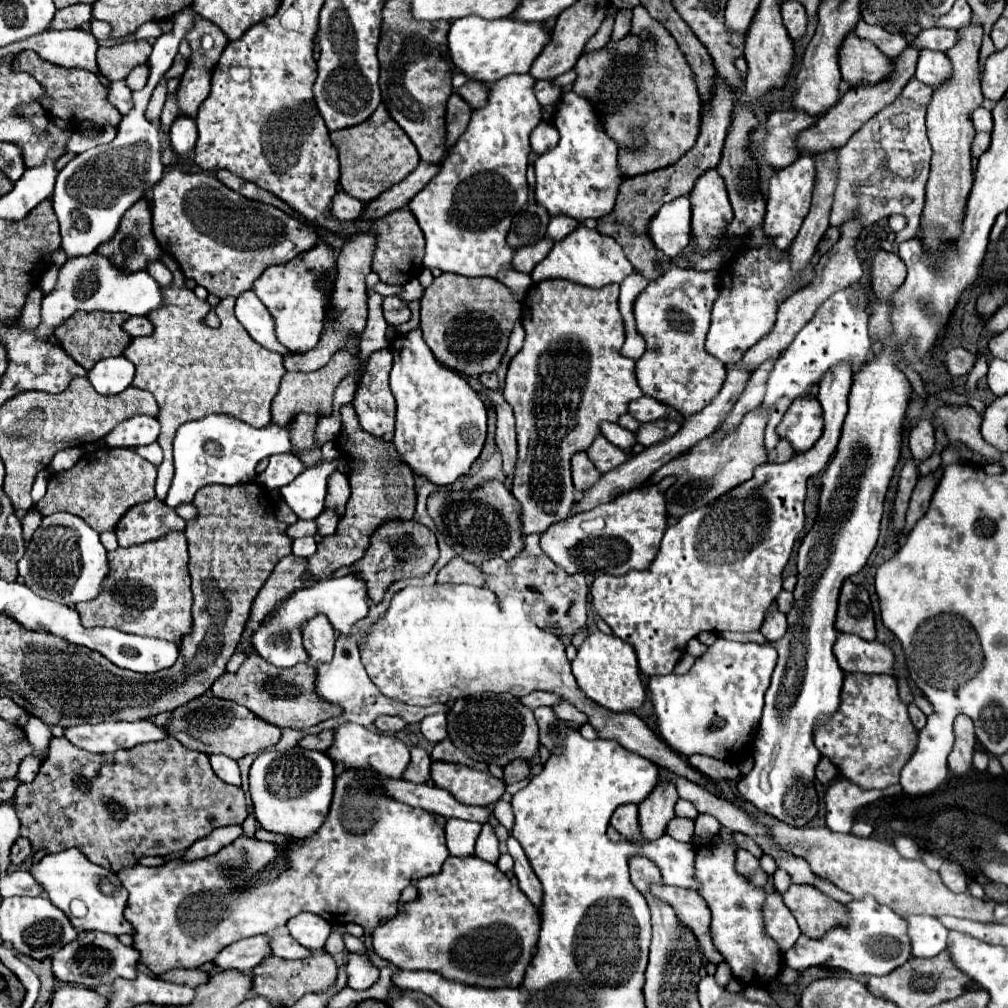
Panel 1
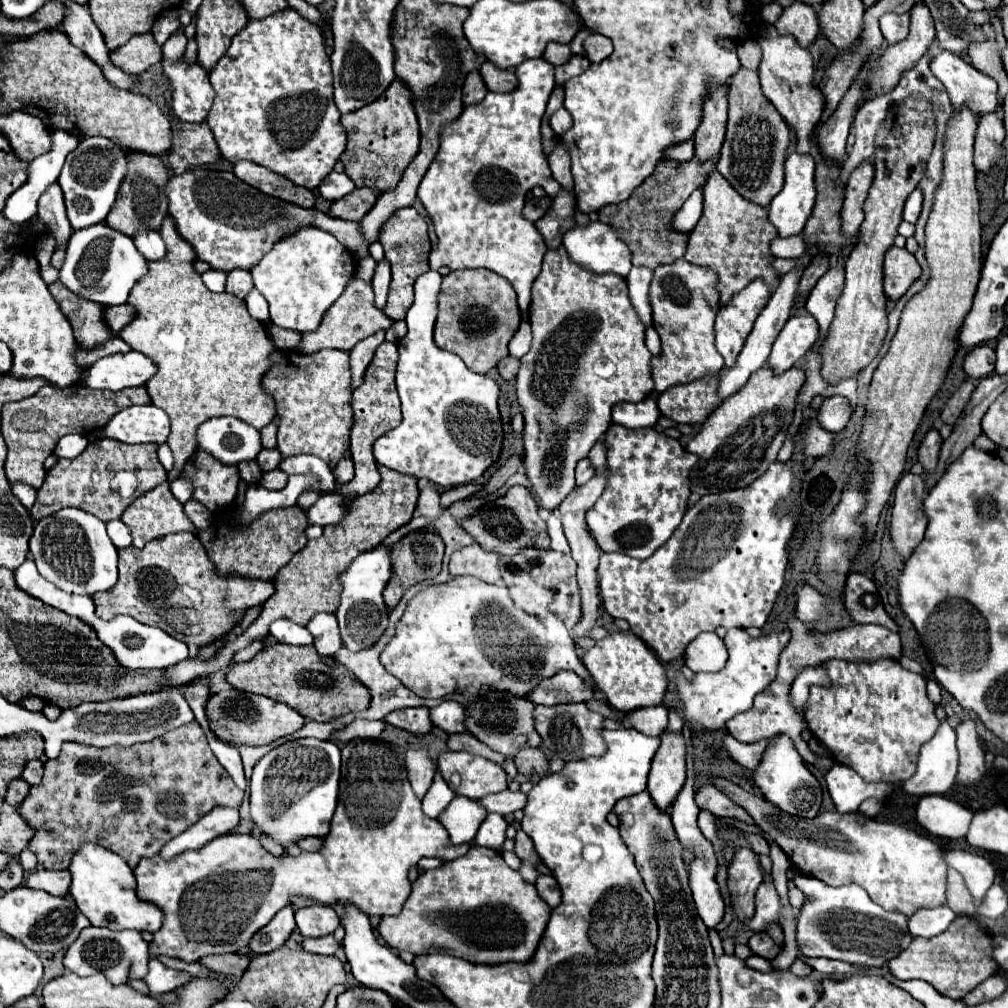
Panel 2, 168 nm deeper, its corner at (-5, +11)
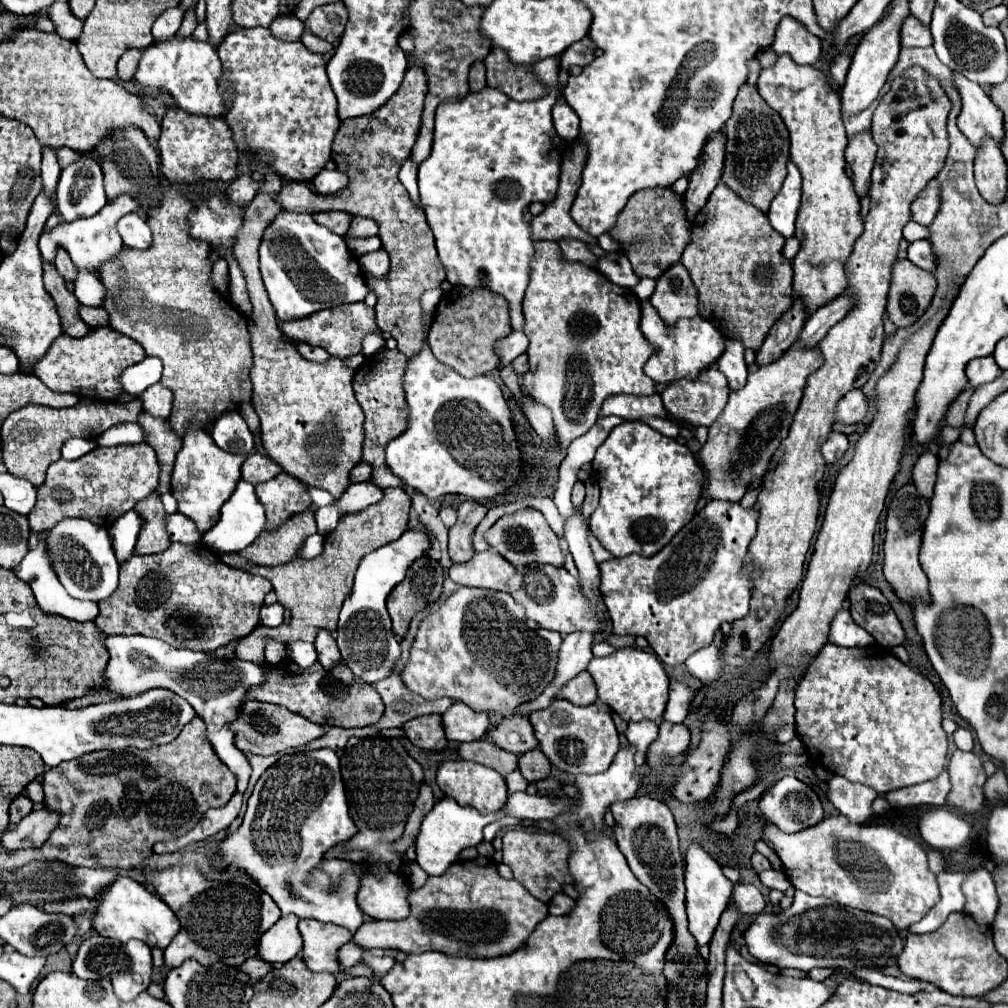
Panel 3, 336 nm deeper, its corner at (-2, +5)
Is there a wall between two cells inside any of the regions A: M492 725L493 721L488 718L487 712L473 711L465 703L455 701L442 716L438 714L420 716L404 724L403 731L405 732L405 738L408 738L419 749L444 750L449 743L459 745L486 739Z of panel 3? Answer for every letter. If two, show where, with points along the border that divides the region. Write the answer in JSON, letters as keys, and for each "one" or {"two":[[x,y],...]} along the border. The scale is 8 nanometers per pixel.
{"A":{"two":[[442,716],[443,730],[449,742]]}}

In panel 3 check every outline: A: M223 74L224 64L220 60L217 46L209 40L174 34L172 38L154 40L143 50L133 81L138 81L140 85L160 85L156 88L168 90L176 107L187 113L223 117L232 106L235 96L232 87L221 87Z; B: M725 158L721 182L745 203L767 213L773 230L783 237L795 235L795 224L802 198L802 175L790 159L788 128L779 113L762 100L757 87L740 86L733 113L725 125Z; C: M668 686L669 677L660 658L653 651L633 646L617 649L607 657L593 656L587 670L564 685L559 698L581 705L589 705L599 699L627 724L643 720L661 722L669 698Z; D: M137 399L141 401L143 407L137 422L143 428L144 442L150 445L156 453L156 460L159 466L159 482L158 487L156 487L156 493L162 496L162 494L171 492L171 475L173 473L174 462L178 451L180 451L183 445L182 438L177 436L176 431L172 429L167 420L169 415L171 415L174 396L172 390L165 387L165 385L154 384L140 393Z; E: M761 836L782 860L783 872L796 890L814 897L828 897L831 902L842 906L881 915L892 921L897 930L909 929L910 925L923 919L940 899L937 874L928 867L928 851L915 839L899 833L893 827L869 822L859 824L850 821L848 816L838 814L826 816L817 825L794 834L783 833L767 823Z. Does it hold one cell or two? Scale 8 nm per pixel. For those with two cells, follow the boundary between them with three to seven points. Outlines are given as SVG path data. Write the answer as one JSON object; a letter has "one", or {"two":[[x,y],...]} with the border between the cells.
{"A":"one","B":{"two":[[789,161],[786,164],[786,173],[781,186],[771,200],[767,212]]},"C":{"two":[[587,669],[587,672],[593,678],[598,698]]},"D":{"two":[[143,410],[154,416],[166,419]]},"E":"one"}

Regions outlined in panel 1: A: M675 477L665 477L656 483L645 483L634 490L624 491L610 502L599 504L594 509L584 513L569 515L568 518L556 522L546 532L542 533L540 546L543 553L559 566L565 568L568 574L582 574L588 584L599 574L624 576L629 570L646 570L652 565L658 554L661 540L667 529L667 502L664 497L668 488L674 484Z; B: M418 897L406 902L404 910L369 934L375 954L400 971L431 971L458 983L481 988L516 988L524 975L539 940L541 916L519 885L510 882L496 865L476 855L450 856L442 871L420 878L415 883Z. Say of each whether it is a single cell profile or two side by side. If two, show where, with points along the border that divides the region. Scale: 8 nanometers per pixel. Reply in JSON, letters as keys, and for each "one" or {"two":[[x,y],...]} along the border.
{"A":"one","B":"one"}

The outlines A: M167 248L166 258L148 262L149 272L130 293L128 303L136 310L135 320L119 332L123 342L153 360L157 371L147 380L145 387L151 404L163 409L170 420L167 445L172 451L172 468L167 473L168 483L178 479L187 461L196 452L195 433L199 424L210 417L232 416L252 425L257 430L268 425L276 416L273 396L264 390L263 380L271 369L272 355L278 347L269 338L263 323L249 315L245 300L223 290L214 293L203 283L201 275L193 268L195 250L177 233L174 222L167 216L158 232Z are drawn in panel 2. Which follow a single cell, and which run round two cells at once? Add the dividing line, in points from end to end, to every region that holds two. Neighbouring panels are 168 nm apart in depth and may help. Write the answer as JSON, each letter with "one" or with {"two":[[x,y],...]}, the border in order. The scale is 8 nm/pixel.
{"A":"one"}

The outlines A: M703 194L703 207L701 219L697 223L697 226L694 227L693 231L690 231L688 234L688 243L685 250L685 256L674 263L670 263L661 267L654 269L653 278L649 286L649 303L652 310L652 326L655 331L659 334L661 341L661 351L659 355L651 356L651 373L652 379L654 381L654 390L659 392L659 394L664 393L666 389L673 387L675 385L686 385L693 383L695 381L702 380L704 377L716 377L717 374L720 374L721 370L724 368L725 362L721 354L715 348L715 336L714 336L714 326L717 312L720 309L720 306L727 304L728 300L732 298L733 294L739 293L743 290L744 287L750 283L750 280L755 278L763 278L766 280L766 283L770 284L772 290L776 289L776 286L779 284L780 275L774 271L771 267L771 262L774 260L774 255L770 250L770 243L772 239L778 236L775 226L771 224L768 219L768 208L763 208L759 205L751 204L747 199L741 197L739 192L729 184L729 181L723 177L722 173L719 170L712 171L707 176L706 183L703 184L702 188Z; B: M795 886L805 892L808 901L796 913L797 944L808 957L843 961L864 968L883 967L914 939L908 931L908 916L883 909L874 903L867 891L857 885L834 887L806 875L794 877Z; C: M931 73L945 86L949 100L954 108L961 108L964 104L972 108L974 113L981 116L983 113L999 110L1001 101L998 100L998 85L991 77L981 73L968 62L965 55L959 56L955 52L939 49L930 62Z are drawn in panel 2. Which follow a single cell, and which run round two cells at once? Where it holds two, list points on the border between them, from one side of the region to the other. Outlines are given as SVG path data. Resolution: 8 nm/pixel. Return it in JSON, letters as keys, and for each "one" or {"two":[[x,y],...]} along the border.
{"A":{"two":[[684,257],[695,264],[710,267],[716,273],[720,305]]},"B":"one","C":"one"}

